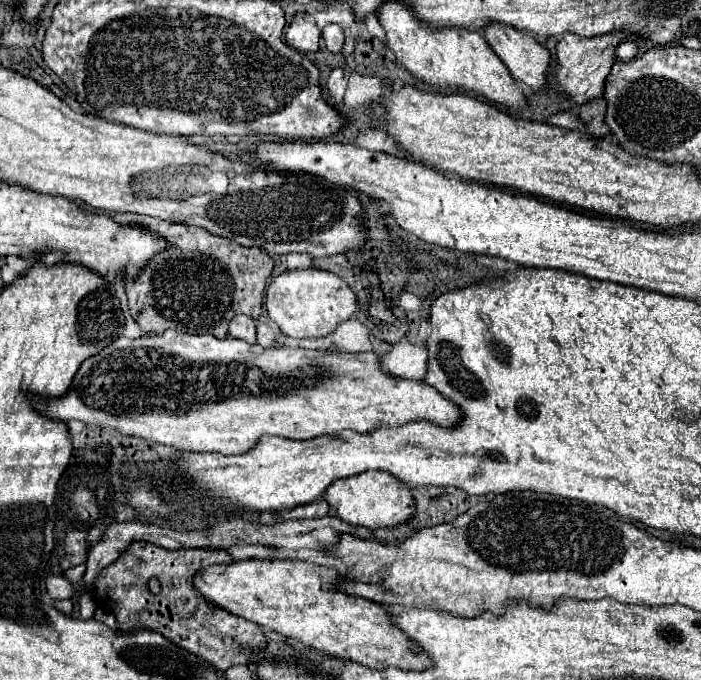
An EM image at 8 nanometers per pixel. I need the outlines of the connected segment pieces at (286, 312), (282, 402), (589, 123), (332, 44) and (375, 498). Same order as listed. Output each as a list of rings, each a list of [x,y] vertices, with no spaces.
[[[306,269],[286,271],[272,279],[266,289],[266,309],[270,319],[288,337],[326,337],[356,311],[356,295],[344,279],[330,271]]]
[[[174,329],[164,335],[116,339],[110,347],[80,365],[80,371],[64,397],[40,401],[36,409],[54,419],[80,419],[88,425],[112,427],[120,433],[172,445],[180,451],[214,451],[222,455],[246,453],[262,435],[306,441],[324,435],[338,435],[344,429],[370,433],[380,425],[400,427],[422,419],[442,427],[452,427],[462,421],[462,413],[454,401],[442,397],[424,381],[410,381],[384,373],[376,353],[306,351],[294,347],[262,349],[260,345],[248,345],[242,339],[216,339],[214,335],[178,333]]]
[[[594,99],[594,101],[588,101],[584,103],[580,109],[580,117],[586,125],[586,133],[594,135],[594,137],[608,137],[610,135],[610,129],[608,125],[604,123],[604,117],[606,117],[606,99]]]
[[[328,25],[322,29],[322,39],[324,39],[324,45],[328,51],[332,53],[340,53],[342,51],[342,45],[344,45],[344,33],[342,33],[342,27],[340,25]]]
[[[364,471],[360,475],[334,481],[324,497],[330,507],[340,509],[340,519],[350,525],[360,525],[368,529],[396,527],[406,523],[414,515],[414,495],[410,487],[394,479],[394,475],[386,471]]]

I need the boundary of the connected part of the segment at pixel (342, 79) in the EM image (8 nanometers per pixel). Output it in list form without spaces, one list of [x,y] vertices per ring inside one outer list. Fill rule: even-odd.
[[[338,67],[338,69],[334,69],[330,73],[330,77],[328,77],[328,93],[330,93],[332,103],[336,103],[336,105],[342,103],[342,97],[344,97],[344,91],[346,91],[346,83],[348,83],[350,75],[352,75],[350,67]]]

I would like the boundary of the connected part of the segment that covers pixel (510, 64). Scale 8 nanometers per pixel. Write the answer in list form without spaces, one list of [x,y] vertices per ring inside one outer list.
[[[500,23],[488,25],[484,37],[494,53],[504,61],[514,79],[526,83],[534,91],[546,89],[546,71],[552,61],[546,47],[542,47],[528,33]]]

